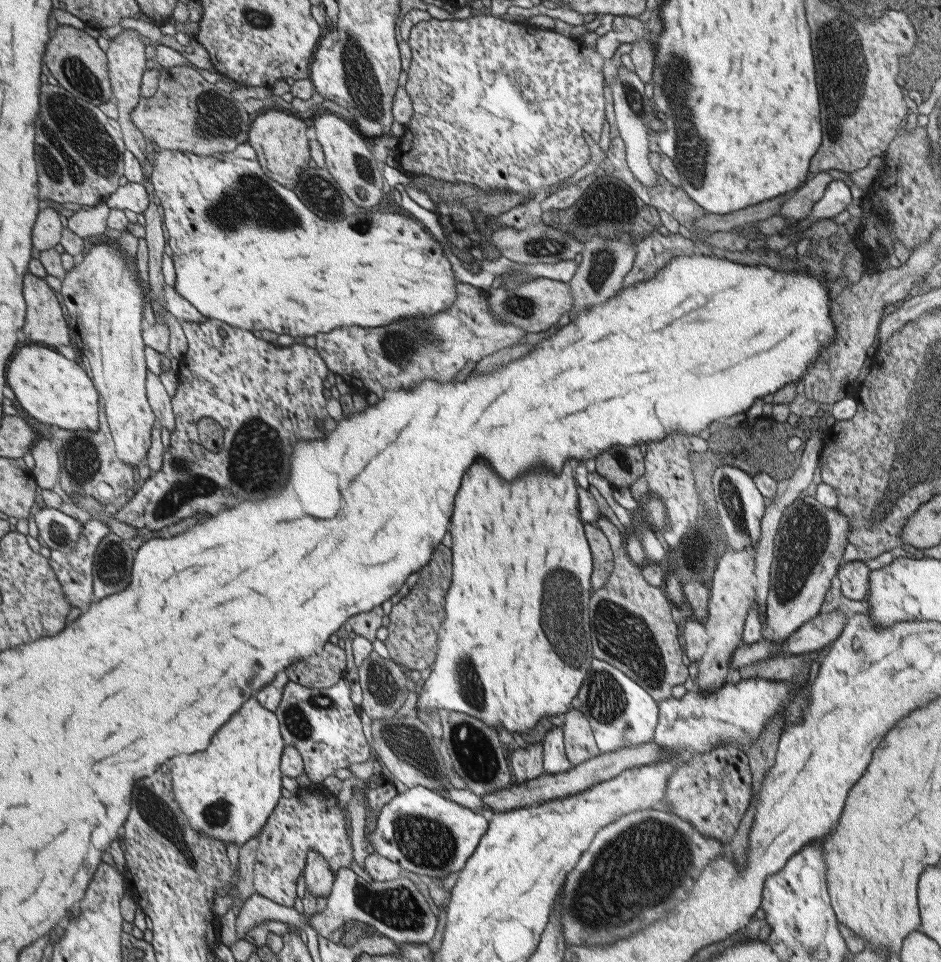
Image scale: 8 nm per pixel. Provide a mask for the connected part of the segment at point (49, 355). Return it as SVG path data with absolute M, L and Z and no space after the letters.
M22 348L10 364L10 386L16 390L22 406L44 424L58 424L66 430L97 431L101 427L104 412L101 391L96 388L97 383L94 384L94 380L80 364L56 352L56 348Z

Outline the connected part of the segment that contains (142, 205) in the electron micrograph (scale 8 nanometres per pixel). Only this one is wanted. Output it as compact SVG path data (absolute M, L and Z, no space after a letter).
M129 181L127 185L121 186L118 192L110 196L106 202L111 209L133 210L136 213L145 214L154 199L151 189L147 184Z

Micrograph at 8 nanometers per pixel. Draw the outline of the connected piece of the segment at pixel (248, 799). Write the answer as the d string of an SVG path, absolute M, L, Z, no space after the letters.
M252 698L246 710L222 728L210 750L174 758L176 794L195 829L239 846L262 833L287 794L282 770L286 747L278 713Z

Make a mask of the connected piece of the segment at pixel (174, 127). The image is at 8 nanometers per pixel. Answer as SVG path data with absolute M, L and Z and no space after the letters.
M187 64L164 67L160 73L158 91L151 97L142 96L140 104L133 112L134 122L150 141L156 142L161 149L174 151L187 151L201 156L222 156L234 154L240 144L248 143L251 139L251 128L254 123L254 114L234 98L234 94L218 88L201 74L199 69L194 69Z

